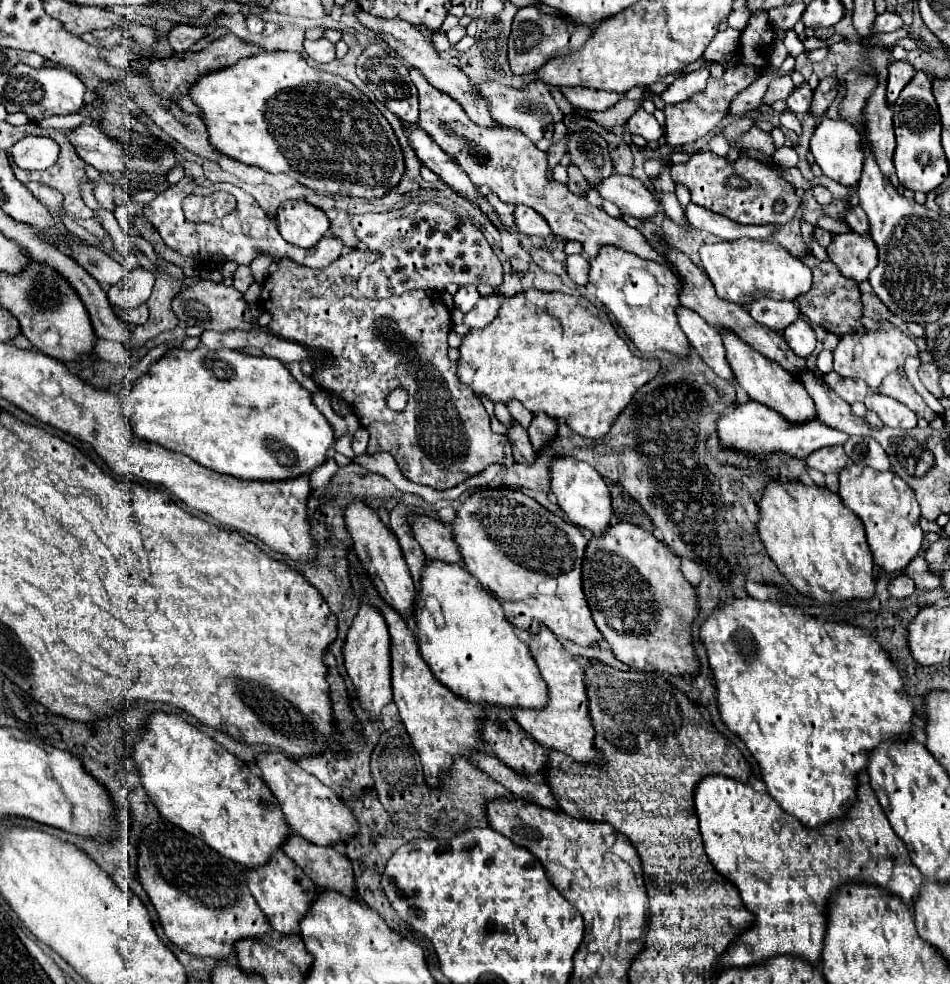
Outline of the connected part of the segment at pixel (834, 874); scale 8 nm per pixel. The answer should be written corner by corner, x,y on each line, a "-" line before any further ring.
866,773
860,775
858,799
852,803
848,815
816,829
806,829
796,817
788,815
768,793
758,793
750,785
722,775
704,777
696,785
694,803
708,859
720,875
728,877
738,887
744,905
756,917
754,925
744,931
738,941
728,947
728,955
718,961
722,967
752,967
778,955
800,957
812,967
816,967
824,949
822,945
828,921
826,905
834,889
848,883
878,885
880,889
900,897
910,907
924,887
922,873
912,865
904,841
892,831
876,799
876,793
868,785

